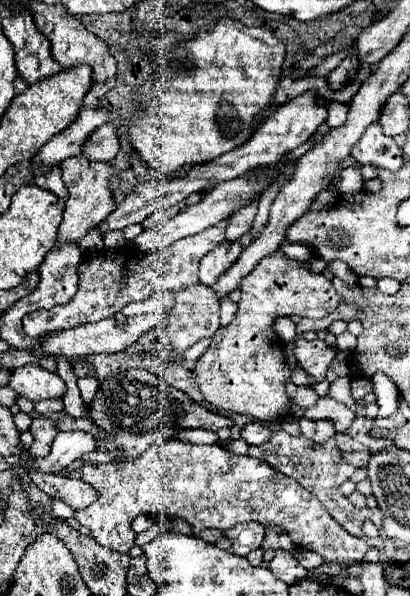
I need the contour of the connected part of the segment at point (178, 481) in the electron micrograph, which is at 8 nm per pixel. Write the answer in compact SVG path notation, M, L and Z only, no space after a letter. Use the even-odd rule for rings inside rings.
M173 439L161 445L151 445L139 459L129 463L101 463L101 465L85 463L81 469L71 471L69 477L81 479L99 491L99 499L95 503L91 503L83 511L75 511L75 519L79 521L79 525L87 527L91 531L91 537L99 545L121 553L129 553L129 549L135 545L136 534L131 530L131 522L141 513L171 515L185 519L193 527L193 535L199 535L201 531L211 527L227 531L239 523L249 521L261 525L275 523L281 525L285 533L289 533L291 541L295 541L299 549L319 553L325 559L333 559L337 565L353 565L361 561L369 547L361 537L351 537L351 533L345 533L345 529L341 529L337 521L333 521L325 505L321 505L321 501L313 497L313 493L297 485L297 481L285 477L271 465L265 465L265 461L261 459L253 459L247 455L245 457L233 455L219 445L193 445Z

